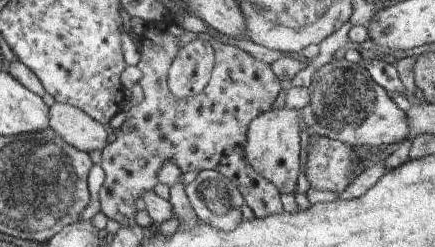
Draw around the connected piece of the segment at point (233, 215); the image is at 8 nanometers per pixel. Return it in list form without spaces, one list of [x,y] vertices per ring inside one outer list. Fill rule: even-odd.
[[[213,170],[199,172],[184,190],[201,222],[217,226],[217,229],[230,230],[243,221],[241,206],[246,203],[244,197],[234,181],[221,173],[215,173]]]

